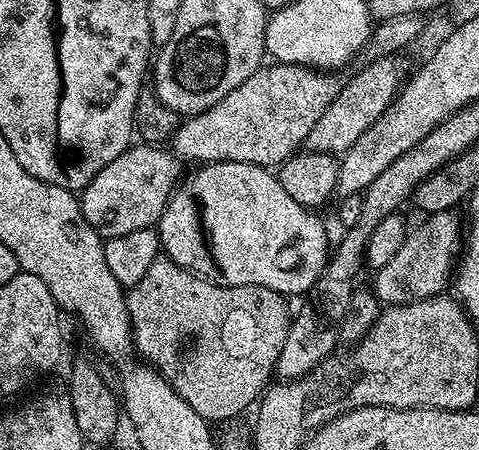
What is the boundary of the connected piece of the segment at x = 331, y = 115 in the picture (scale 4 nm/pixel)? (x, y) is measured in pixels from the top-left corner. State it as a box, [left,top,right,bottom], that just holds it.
[303,57,403,157]

